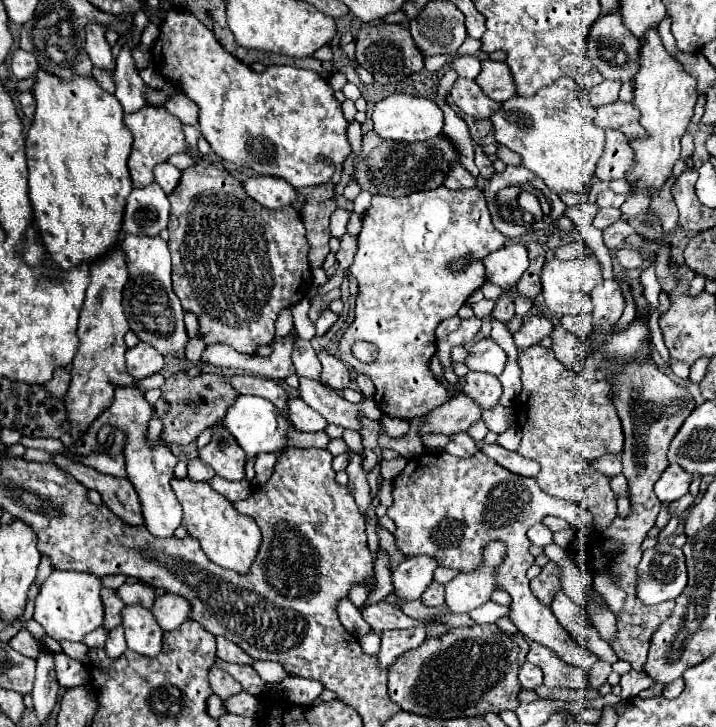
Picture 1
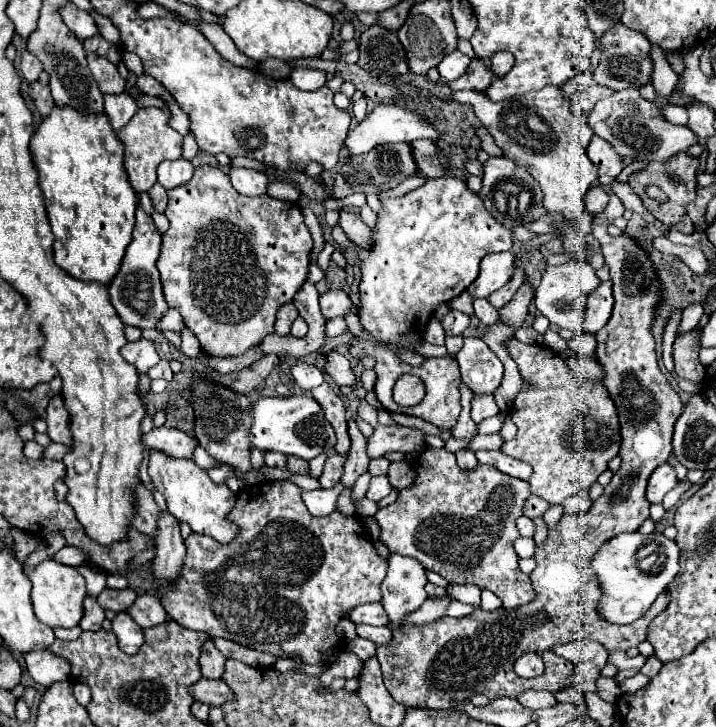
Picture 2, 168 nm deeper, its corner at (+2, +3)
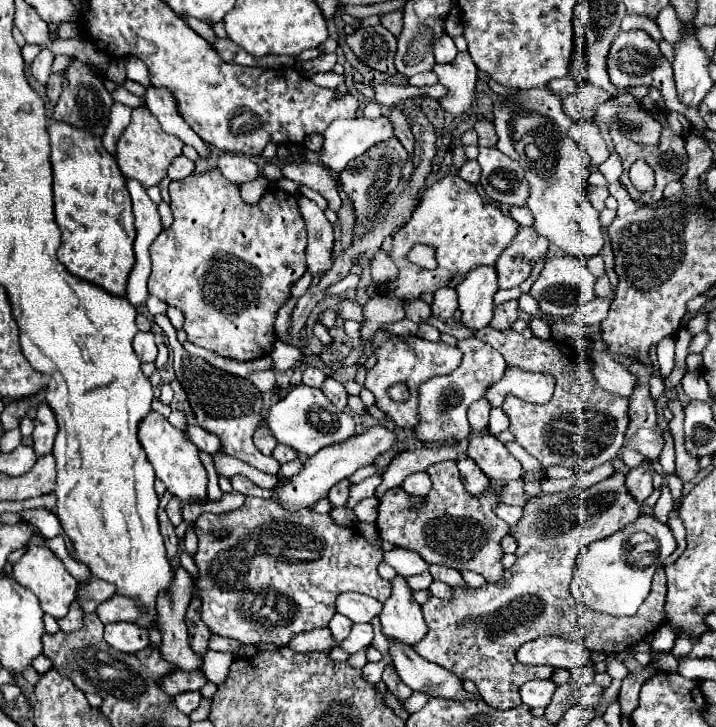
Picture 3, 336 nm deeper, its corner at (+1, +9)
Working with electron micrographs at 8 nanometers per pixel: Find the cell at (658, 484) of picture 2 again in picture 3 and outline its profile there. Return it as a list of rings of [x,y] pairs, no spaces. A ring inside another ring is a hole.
[[[644,465],[644,467],[636,467],[636,469],[630,469],[626,473],[626,489],[628,493],[638,501],[642,503],[654,489],[652,485],[652,473],[654,469],[650,465]]]

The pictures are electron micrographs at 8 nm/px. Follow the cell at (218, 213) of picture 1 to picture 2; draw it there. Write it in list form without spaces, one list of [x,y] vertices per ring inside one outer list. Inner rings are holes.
[[[193,175],[191,181],[167,191],[169,195],[169,203],[165,209],[165,215],[169,219],[169,229],[163,233],[163,245],[161,245],[161,255],[157,261],[159,273],[161,273],[161,281],[163,281],[163,293],[167,297],[167,303],[171,309],[177,309],[183,315],[185,325],[195,333],[195,337],[199,339],[201,347],[211,353],[213,357],[235,357],[235,355],[243,355],[249,347],[259,345],[265,335],[273,333],[273,325],[275,325],[275,313],[281,305],[291,303],[293,295],[301,289],[301,285],[307,281],[309,275],[309,263],[311,263],[311,249],[313,249],[313,241],[311,241],[311,233],[303,221],[303,213],[297,207],[297,203],[285,203],[281,199],[273,199],[269,195],[263,197],[243,197],[241,193],[235,191],[235,187],[231,185],[231,179],[227,175]]]

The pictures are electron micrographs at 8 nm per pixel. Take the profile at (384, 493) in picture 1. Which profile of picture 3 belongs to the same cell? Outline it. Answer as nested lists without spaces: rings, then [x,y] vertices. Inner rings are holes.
[[[372,475],[372,477],[364,479],[362,483],[352,485],[352,487],[350,487],[350,497],[348,497],[346,507],[348,507],[348,509],[354,509],[362,499],[372,497],[372,495],[374,495],[374,491],[376,491],[376,487],[378,487],[380,483],[382,483],[382,479],[380,479],[378,475]]]

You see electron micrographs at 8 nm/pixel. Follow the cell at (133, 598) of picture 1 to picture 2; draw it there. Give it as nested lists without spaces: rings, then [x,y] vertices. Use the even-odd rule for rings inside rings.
[[[107,587],[99,595],[99,603],[105,609],[109,609],[109,611],[119,613],[119,611],[127,611],[135,603],[135,597],[137,597],[137,593],[133,589],[121,589],[121,591],[117,591],[117,589],[109,589]]]

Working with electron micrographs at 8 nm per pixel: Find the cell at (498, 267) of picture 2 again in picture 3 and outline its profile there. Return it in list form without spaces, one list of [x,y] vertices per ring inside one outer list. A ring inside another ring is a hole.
[[[476,267],[456,287],[458,311],[464,327],[478,331],[484,329],[494,315],[494,293],[498,291],[498,279],[494,267]]]

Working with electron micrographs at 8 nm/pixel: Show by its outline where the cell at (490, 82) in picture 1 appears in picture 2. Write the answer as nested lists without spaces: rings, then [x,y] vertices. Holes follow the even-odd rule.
[[[473,59],[469,71],[461,79],[449,83],[449,87],[453,91],[461,91],[461,89],[485,91],[493,83],[493,79],[495,79],[495,73],[489,67],[485,67],[485,63],[481,59]]]

